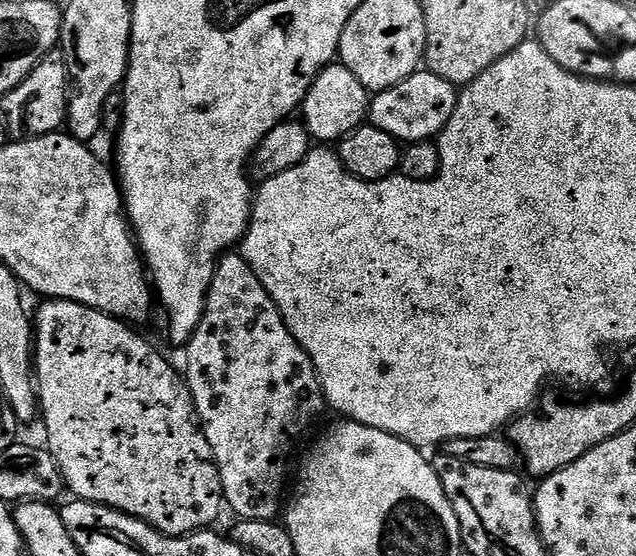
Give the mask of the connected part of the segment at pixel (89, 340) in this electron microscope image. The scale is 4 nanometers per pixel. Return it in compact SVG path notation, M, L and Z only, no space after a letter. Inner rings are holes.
M47 299L39 307L39 312L34 312L33 315L33 371L37 376L37 403L41 408L41 419L43 415L43 423L47 426L47 443L45 443L46 450L51 452L51 456L57 461L59 471L63 475L63 481L68 492L72 491L76 500L84 503L99 503L103 507L111 507L114 511L123 511L126 515L132 515L135 519L140 519L142 523L147 523L149 526L154 527L156 531L162 533L162 535L190 535L193 531L202 531L210 528L211 523L218 517L222 511L225 511L225 504L223 502L223 490L221 489L221 477L219 476L219 470L215 464L215 460L211 458L211 450L207 444L207 438L203 432L203 425L199 422L199 414L195 411L195 402L191 396L191 390L188 389L184 376L179 375L171 368L171 363L163 355L158 355L155 352L155 347L151 343L146 343L141 336L138 335L138 330L132 329L124 320L115 319L112 315L106 315L103 311L98 311L92 307L86 307L80 303L74 303L68 299Z

